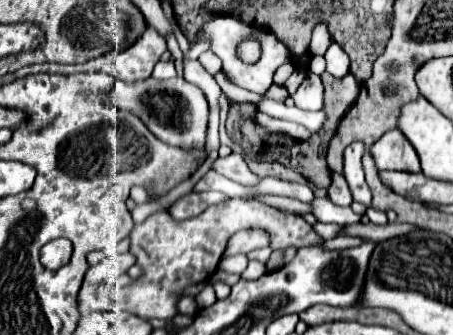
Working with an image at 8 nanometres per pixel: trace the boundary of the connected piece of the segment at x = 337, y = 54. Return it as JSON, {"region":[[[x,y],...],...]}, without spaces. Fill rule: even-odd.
{"region":[[[331,43],[331,47],[325,53],[325,61],[327,73],[331,73],[333,77],[343,77],[349,73],[349,57],[337,43]]]}

